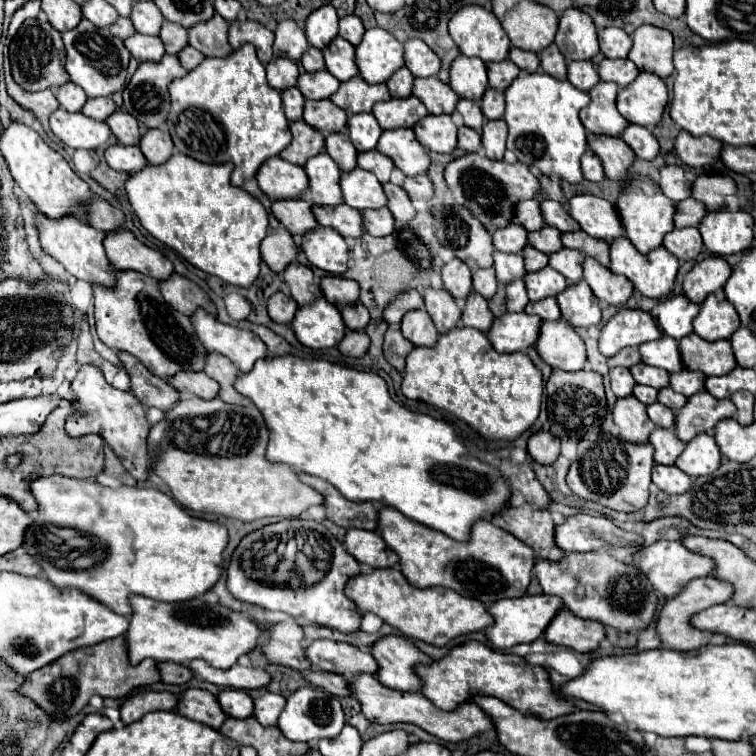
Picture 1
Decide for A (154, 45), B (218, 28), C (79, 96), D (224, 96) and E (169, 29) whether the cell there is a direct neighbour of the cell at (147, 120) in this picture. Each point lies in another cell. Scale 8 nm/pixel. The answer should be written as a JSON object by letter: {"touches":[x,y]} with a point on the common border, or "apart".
{"A":{"touches":[153,61]},"B":{"touches":[197,50]},"C":"apart","D":{"touches":[172,81]},"E":{"touches":[178,52]}}

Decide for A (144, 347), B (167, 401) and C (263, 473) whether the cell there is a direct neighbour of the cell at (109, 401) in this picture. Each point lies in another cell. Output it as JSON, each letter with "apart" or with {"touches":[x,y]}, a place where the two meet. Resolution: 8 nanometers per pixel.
{"A":"apart","B":{"touches":[137,398]},"C":{"touches":[147,448]}}

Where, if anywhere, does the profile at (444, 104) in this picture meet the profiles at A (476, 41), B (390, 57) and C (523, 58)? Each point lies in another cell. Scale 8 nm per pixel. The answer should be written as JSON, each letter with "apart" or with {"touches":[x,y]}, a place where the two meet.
{"A":"apart","B":"apart","C":"apart"}

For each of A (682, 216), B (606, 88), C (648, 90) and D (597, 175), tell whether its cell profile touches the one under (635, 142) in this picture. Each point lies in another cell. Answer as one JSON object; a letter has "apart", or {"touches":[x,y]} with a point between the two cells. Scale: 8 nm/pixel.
{"A":"apart","B":{"touches":[623,129]},"C":{"touches":[641,125]},"D":"apart"}

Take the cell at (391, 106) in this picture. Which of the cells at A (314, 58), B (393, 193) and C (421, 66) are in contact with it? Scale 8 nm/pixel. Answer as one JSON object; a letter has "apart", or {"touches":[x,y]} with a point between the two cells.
{"A":"apart","B":"apart","C":"apart"}

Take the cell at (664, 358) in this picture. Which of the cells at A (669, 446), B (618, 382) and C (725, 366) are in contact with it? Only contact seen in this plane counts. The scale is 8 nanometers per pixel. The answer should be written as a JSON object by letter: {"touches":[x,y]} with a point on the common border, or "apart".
{"A":"apart","B":"apart","C":{"touches":[680,354]}}

